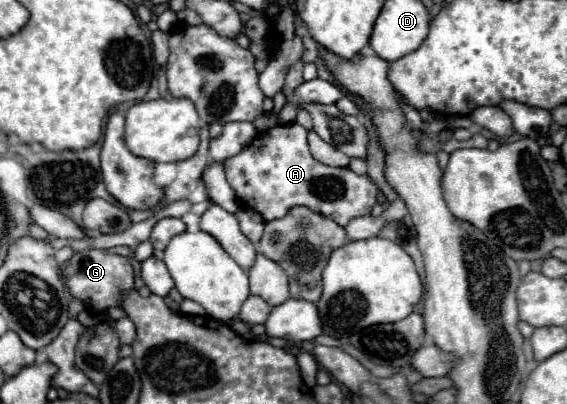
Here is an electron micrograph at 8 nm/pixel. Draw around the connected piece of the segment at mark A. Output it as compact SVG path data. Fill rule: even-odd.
M278 124L254 138L240 154L224 162L226 178L240 202L246 208L254 208L266 222L282 218L294 206L306 206L340 226L346 226L350 218L370 214L376 204L378 186L368 174L354 174L350 168L330 168L312 158L306 142L306 130L292 124ZM318 202L318 204L302 204Z

